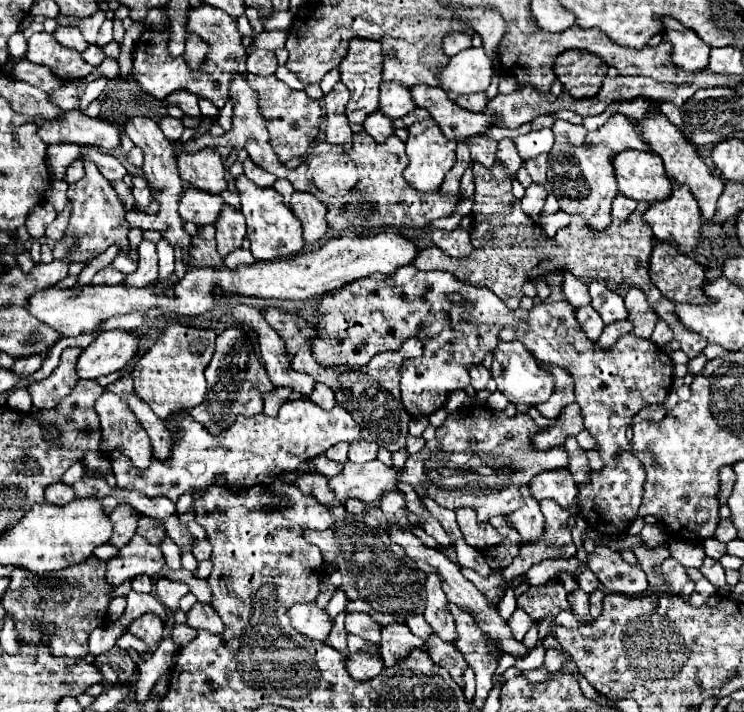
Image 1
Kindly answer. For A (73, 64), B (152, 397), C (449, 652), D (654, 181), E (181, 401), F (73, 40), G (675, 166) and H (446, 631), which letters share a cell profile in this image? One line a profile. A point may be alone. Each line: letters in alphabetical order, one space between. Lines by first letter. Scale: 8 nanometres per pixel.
A
B E
C
D
F
G
H

